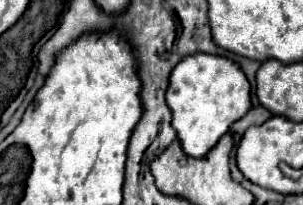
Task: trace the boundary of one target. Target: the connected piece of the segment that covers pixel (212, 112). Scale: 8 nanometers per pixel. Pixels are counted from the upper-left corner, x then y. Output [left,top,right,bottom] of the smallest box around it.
[167,53,251,155]

